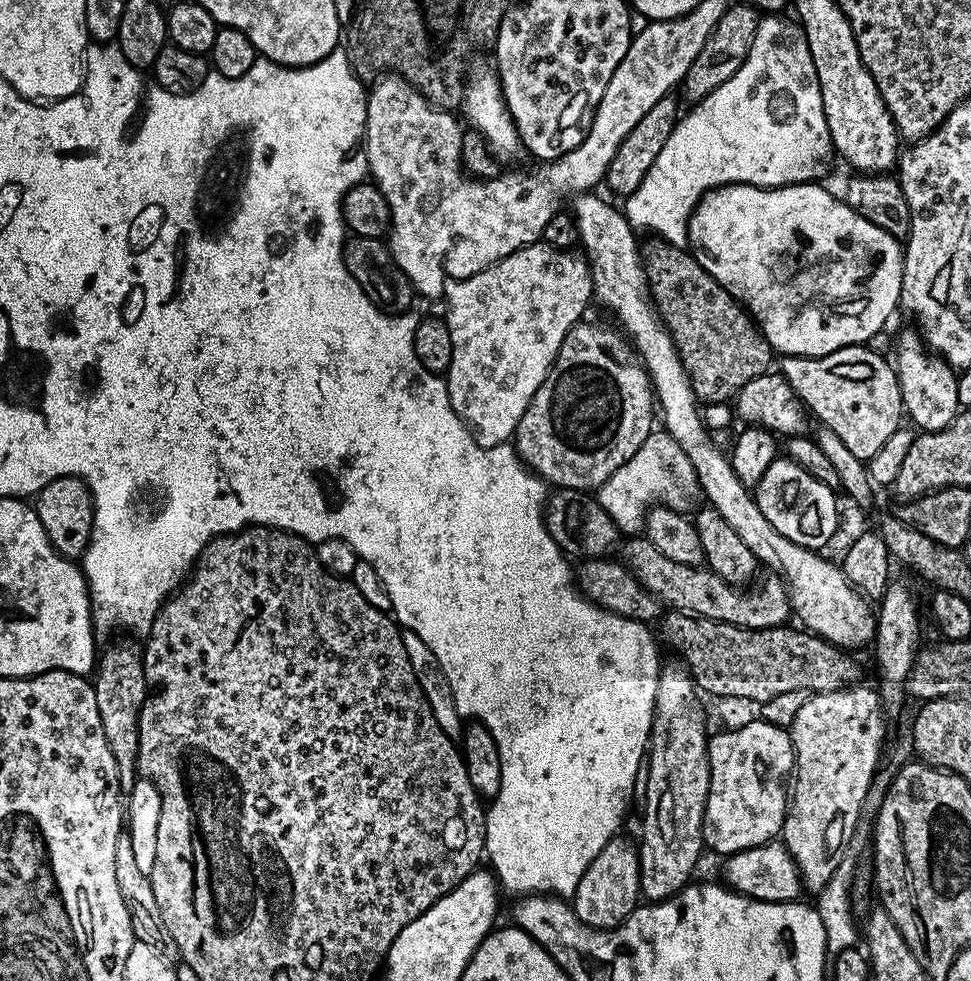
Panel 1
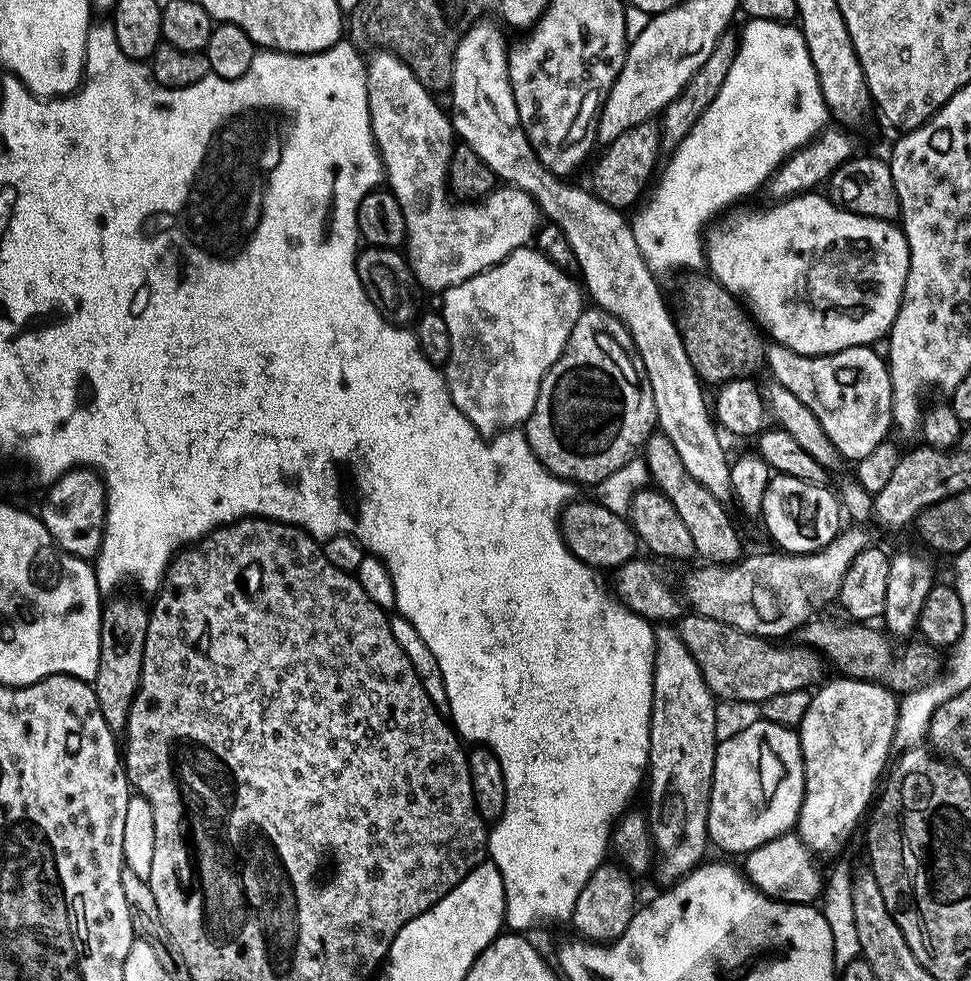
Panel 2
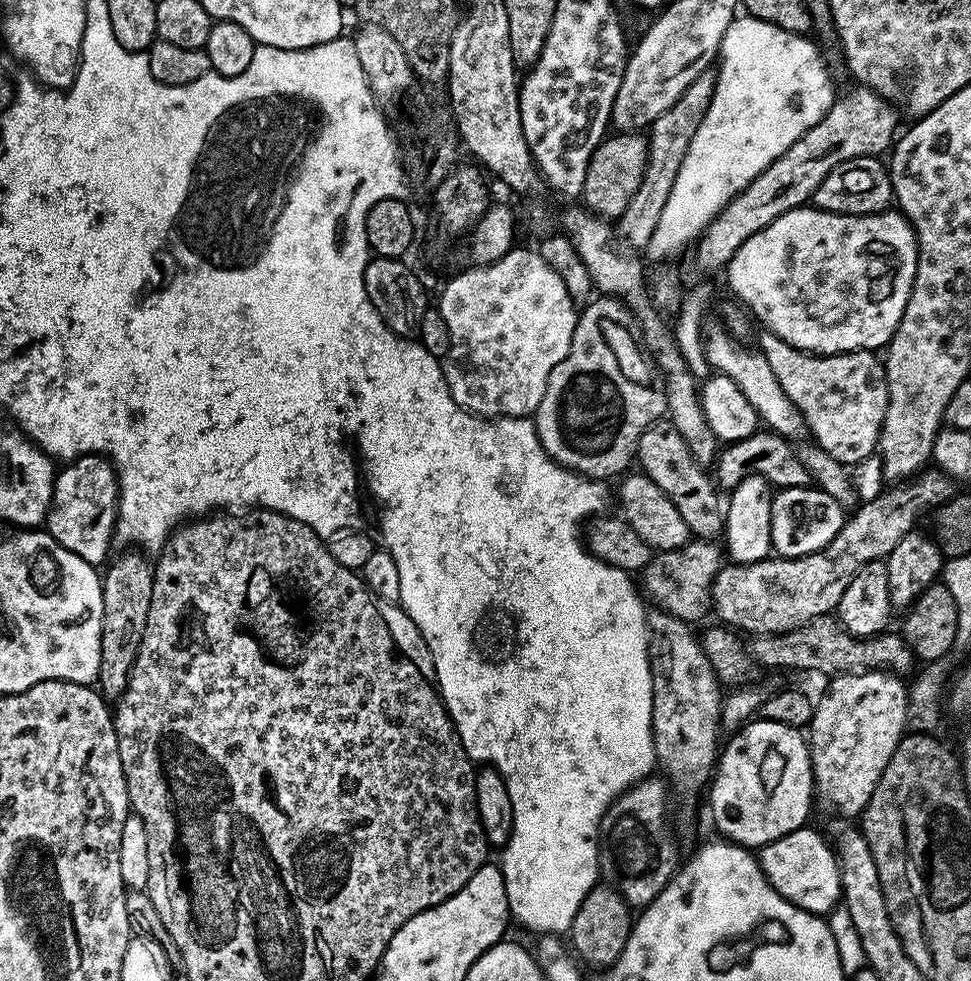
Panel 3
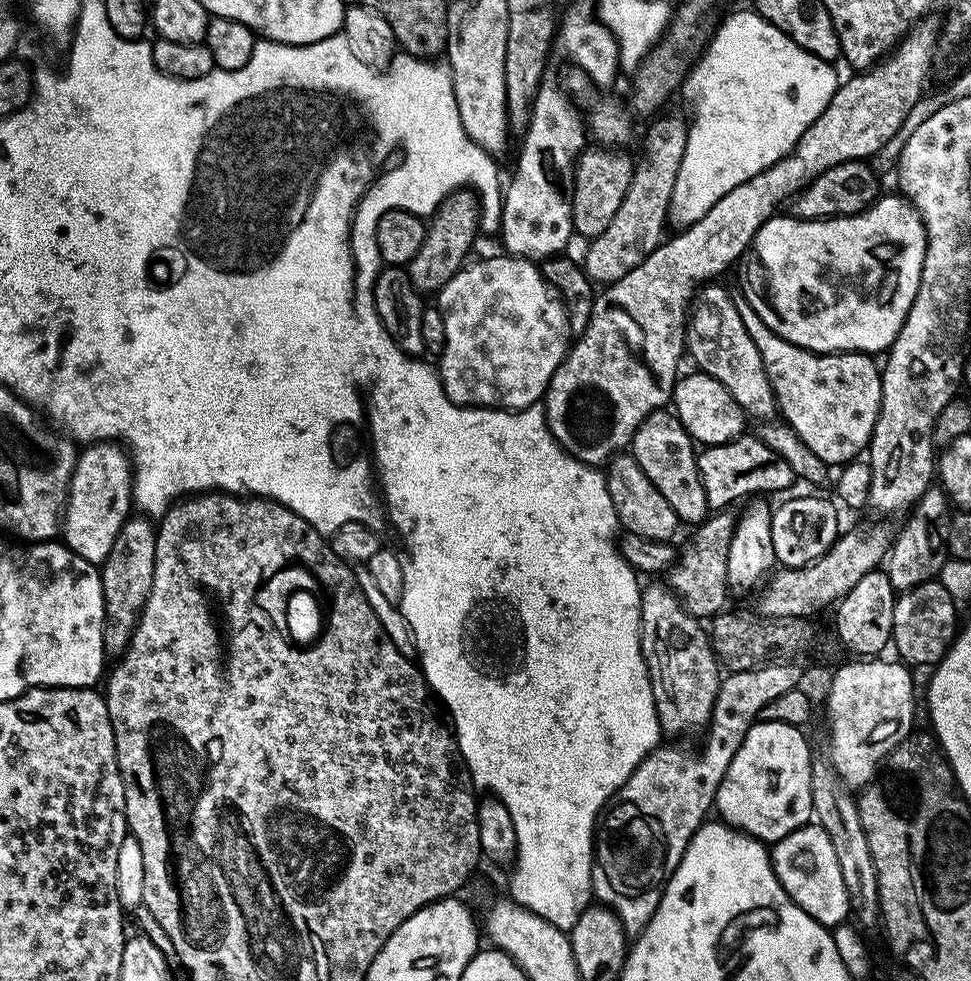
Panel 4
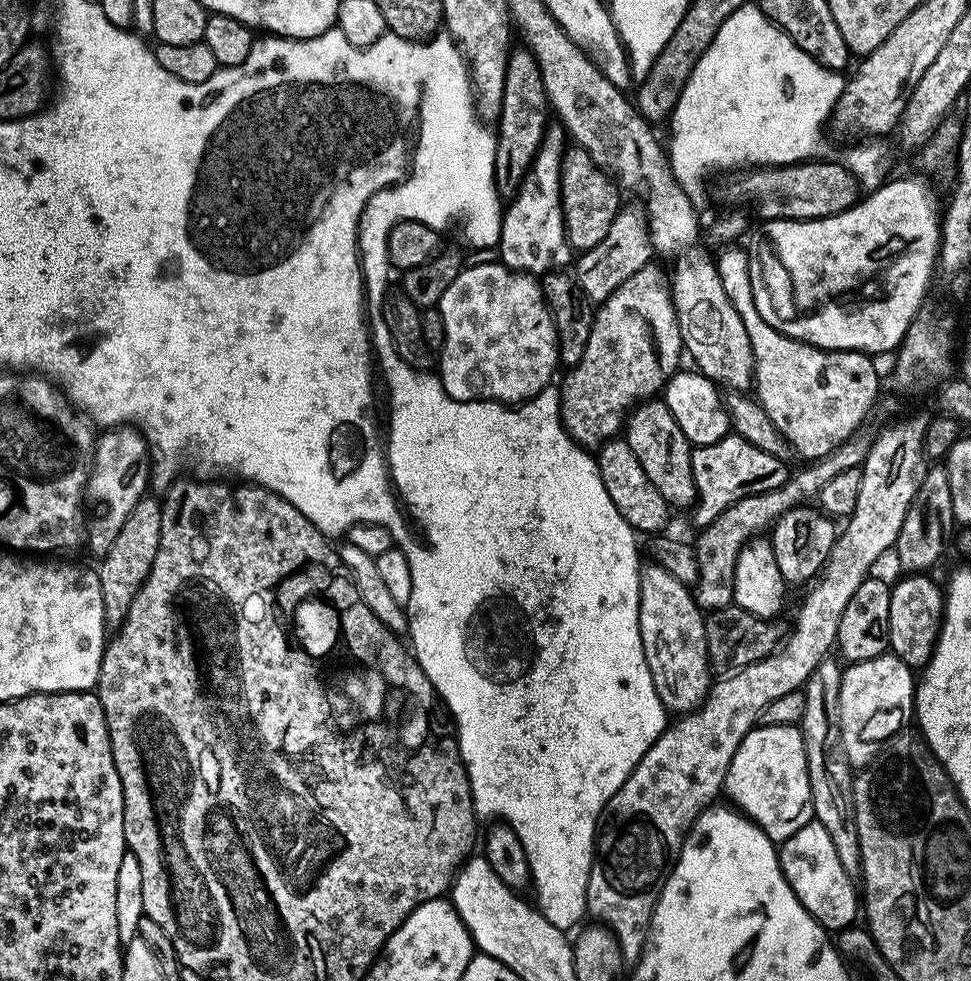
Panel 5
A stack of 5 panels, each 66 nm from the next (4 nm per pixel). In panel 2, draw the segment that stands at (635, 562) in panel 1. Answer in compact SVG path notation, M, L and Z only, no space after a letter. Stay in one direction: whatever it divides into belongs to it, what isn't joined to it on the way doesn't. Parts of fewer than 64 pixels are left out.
M860 526L845 527L836 533L836 539L816 552L785 554L771 550L757 556L745 555L734 564L705 563L700 566L704 568L694 569L684 584L687 607L695 615L726 622L726 626L734 626L746 634L765 638L791 637L813 619L815 608L839 597L846 570L850 570L854 558L858 558L862 550L870 547L864 531Z

